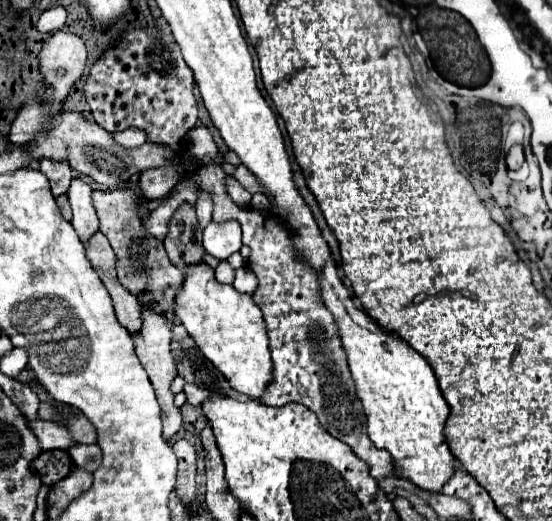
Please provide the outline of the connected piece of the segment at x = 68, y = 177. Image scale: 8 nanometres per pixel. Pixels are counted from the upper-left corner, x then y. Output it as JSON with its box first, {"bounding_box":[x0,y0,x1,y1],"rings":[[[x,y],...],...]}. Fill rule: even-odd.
{"bounding_box":[40,161,72,197],"rings":[[[40,161],[40,169],[48,177],[48,181],[52,185],[52,195],[54,197],[58,197],[58,195],[62,195],[62,193],[68,191],[70,181],[72,181],[72,169],[70,169],[70,165],[64,165],[64,161],[60,161],[60,163]]]}

